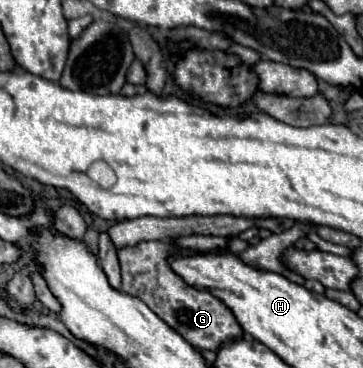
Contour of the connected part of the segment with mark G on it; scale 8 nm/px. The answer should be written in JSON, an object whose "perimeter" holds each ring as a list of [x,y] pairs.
{"perimeter":[[[138,243],[138,247],[122,247],[118,251],[122,267],[120,291],[142,299],[162,321],[166,321],[178,335],[182,335],[192,347],[216,351],[230,339],[244,337],[242,327],[234,319],[232,311],[208,291],[198,291],[186,285],[166,263],[166,257],[176,249],[172,243]]]}

